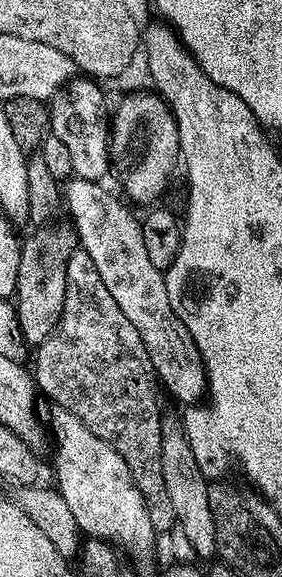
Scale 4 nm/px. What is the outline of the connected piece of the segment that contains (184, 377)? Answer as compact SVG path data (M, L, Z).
M73 177L71 179L71 181L69 181L67 183L67 186L63 189L62 196L63 196L65 205L67 206L67 204L68 204L68 210L69 210L71 216L72 216L72 219L70 219L70 220L71 220L71 223L74 225L74 229L76 231L76 237L78 239L79 249L82 249L82 250L86 251L88 253L88 255L90 256L90 260L94 260L94 268L98 268L98 276L102 276L102 284L106 284L106 289L108 291L110 291L110 296L114 296L114 304L118 304L118 308L122 308L122 316L126 316L126 320L130 320L130 324L132 325L133 328L135 328L136 338L138 339L139 345L142 347L142 350L143 350L142 345L144 345L144 350L145 350L146 353L148 353L148 358L149 358L150 361L152 361L152 366L153 366L154 369L156 369L156 374L157 374L158 377L160 377L161 384L164 385L165 388L168 389L169 392L172 393L173 396L176 397L178 401L188 402L188 403L184 403L184 404L199 403L201 401L200 397L202 397L202 396L205 397L205 395L208 394L208 377L206 376L206 372L204 371L204 365L202 364L202 360L200 359L200 354L193 347L192 337L190 337L190 335L188 335L188 333L186 332L186 328L178 320L178 316L174 312L174 308L170 308L170 296L166 296L166 284L164 283L164 274L158 268L154 268L154 264L150 264L150 256L147 255L147 253L146 253L146 244L143 243L143 241L142 241L142 228L140 227L141 219L139 217L132 218L131 212L128 211L127 208L124 207L122 203L118 202L114 198L111 198L111 196L108 195L107 192L103 190L105 188L103 185L97 184L95 182L87 182L86 180L82 180L81 178L78 178L78 177Z

